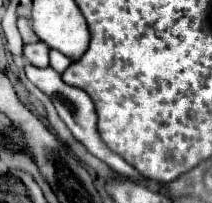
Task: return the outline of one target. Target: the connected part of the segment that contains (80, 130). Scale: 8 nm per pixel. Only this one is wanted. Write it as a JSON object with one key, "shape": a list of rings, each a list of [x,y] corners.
{"shape":[[[26,65],[24,67],[24,71],[26,71],[26,77],[40,89],[40,91],[44,91],[50,99],[52,99],[52,103],[54,103],[54,107],[56,107],[56,111],[58,111],[58,115],[62,117],[62,121],[68,125],[68,129],[72,131],[72,135],[92,153],[92,155],[96,155],[96,157],[100,157],[102,161],[106,161],[112,169],[116,169],[118,173],[122,173],[122,175],[128,175],[128,177],[136,177],[136,179],[142,179],[142,177],[138,177],[134,171],[132,171],[132,167],[130,165],[126,165],[126,163],[122,163],[120,159],[118,159],[118,155],[116,153],[110,153],[110,151],[106,151],[106,145],[102,145],[102,141],[100,141],[100,137],[98,137],[98,131],[96,131],[96,111],[94,111],[94,105],[92,105],[92,101],[90,101],[90,97],[86,95],[86,93],[82,93],[82,89],[74,89],[74,87],[70,87],[70,85],[66,85],[66,83],[62,83],[62,79],[60,79],[60,73],[56,73],[54,69],[50,69],[50,67],[46,67],[46,69],[40,69],[40,67],[34,67],[34,65]]]}

